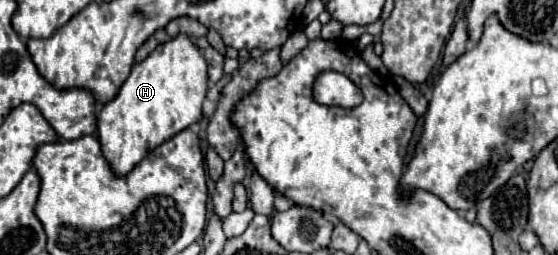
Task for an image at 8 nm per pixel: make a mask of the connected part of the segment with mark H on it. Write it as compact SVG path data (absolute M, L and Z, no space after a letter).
M180 34L158 46L144 62L134 64L118 96L98 114L98 140L116 176L132 172L156 146L202 120L202 102L208 90L208 72L202 52Z

